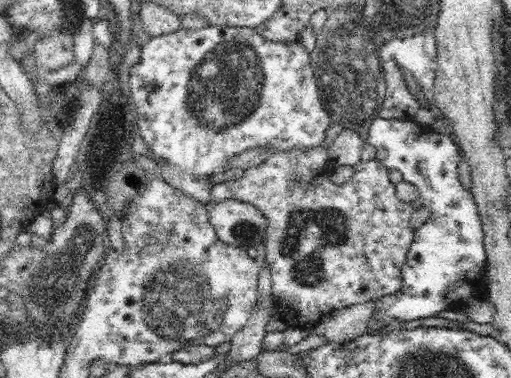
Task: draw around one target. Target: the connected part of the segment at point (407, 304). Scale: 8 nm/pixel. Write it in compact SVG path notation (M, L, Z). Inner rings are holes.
M376 117L371 122L371 127L369 128L368 134L368 143L374 148L376 148L376 161L381 164L383 167L390 170L398 170L402 174L402 179L407 181L408 183L414 185L419 190L419 196L424 208L428 208L428 211L431 213L430 219L426 220L420 228L417 228L414 233L414 240L412 241L411 247L408 249L408 254L406 257L406 262L404 262L404 266L402 269L402 277L403 282L401 283L401 288L398 292L395 292L391 295L383 296L380 301L376 300L374 304L376 314L386 314L396 319L396 322L399 324L408 322L410 320L416 320L421 318L428 318L428 316L435 316L438 312L442 312L442 310L448 310L448 308L452 308L449 304L462 304L464 301L466 303L466 298L468 296L480 296L480 294L486 294L489 290L486 290L486 277L485 270L486 262L487 262L487 254L485 253L485 244L483 241L484 238L484 229L482 219L480 219L480 212L478 211L478 206L476 206L476 202L474 201L474 196L471 191L464 189L464 186L461 184L459 180L458 166L462 160L461 150L459 146L456 144L456 140L453 136L444 135L440 133L436 133L432 128L428 128L426 126L420 125L415 120L412 121L399 121L396 119L385 119L382 117Z

